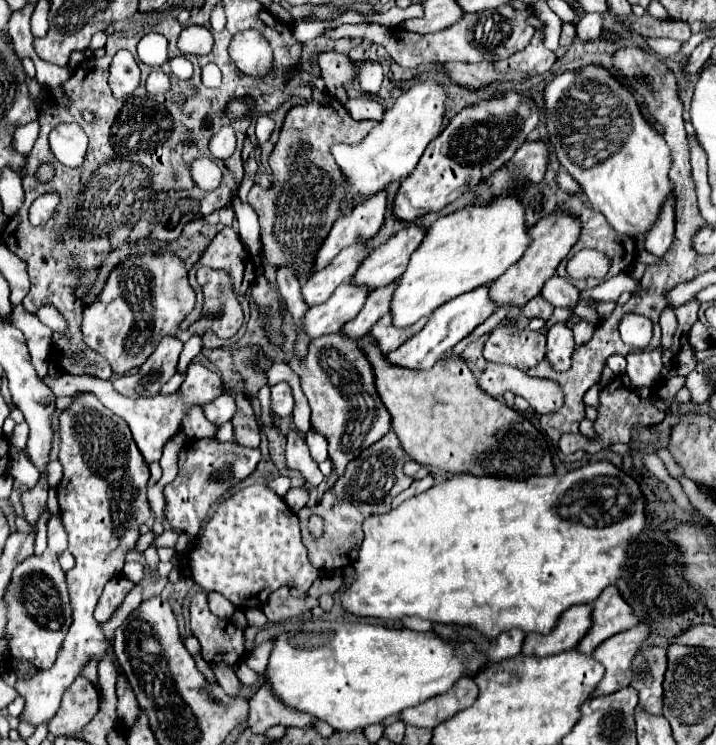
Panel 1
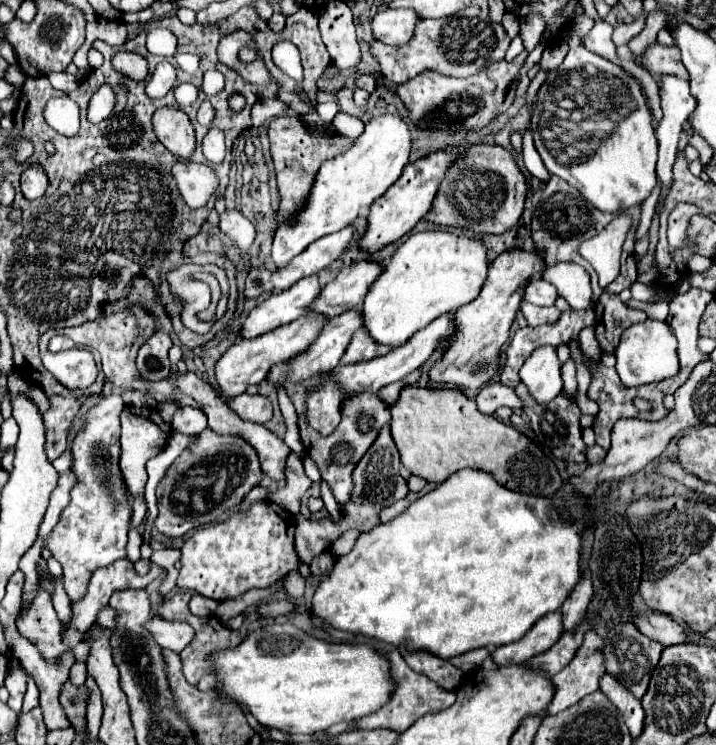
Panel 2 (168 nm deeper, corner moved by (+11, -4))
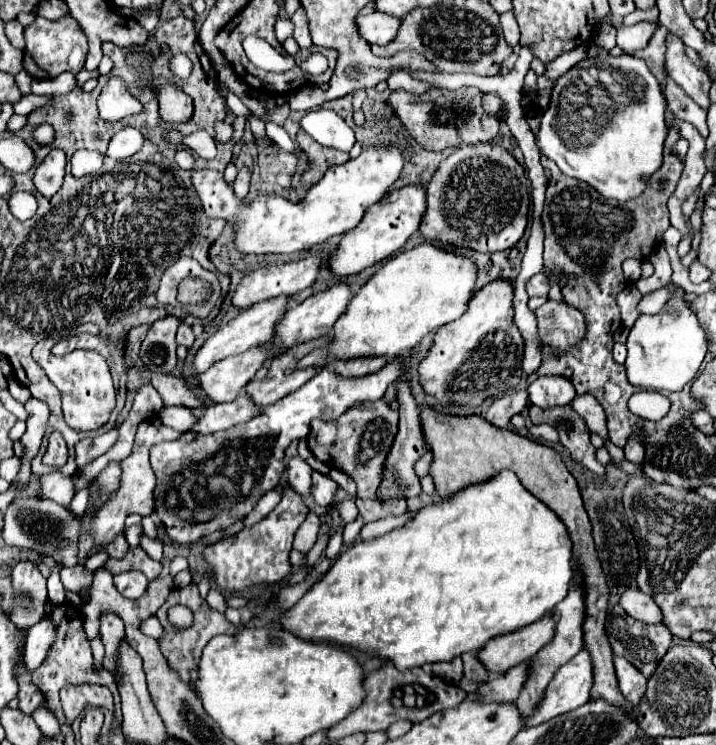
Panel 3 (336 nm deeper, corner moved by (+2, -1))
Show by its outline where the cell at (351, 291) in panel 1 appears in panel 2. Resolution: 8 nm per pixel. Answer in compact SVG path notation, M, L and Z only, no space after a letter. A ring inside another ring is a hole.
M304 314L302 318L298 318L286 326L280 326L256 340L232 344L214 366L214 376L216 376L216 386L220 390L220 396L234 398L236 394L246 392L246 388L250 384L260 384L266 378L270 366L274 366L276 362L286 362L288 358L300 354L300 350L306 350L316 340L316 334L320 334L324 322L328 322L328 320L316 318L316 314Z

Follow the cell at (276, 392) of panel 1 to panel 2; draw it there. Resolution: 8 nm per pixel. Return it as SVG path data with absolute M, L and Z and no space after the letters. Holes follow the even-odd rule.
M244 392L244 394L228 400L228 406L238 418L244 418L246 422L264 424L272 418L272 404L266 396L260 396L260 394L250 396L250 394Z

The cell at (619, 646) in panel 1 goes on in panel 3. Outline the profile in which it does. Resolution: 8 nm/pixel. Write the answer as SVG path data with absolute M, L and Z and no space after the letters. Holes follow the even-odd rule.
M581 649L569 663L559 667L545 689L545 697L525 727L539 725L561 713L573 711L589 701L593 687L593 661L587 649Z

